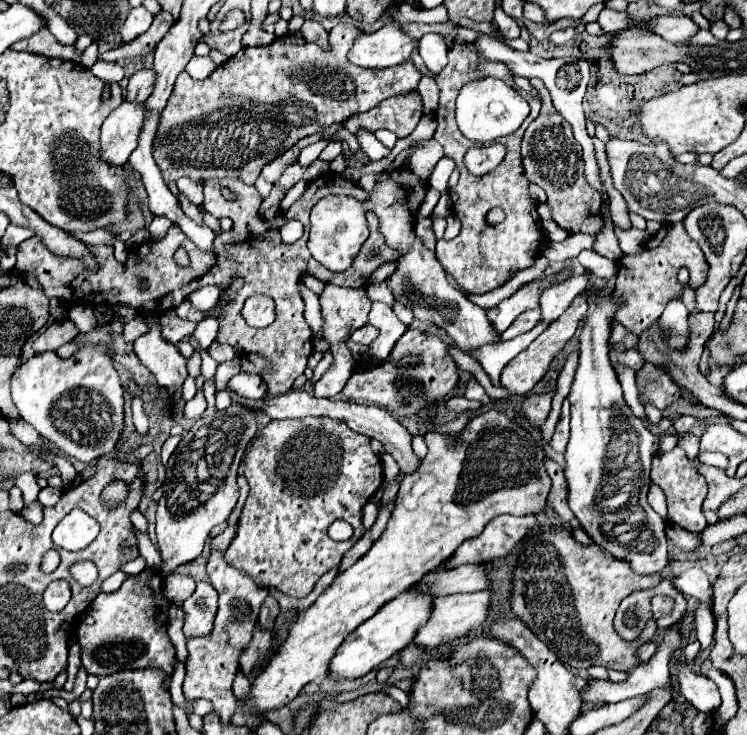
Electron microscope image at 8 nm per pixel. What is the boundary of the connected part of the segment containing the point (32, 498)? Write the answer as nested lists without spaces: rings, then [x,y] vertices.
[[[21,473],[15,479],[15,485],[22,491],[23,502],[25,505],[29,503],[37,503],[37,495],[39,495],[39,485],[33,473]]]

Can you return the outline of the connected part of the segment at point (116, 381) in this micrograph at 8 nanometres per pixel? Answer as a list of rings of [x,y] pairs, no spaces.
[[[87,345],[77,349],[69,359],[61,359],[51,351],[39,353],[25,361],[13,375],[11,391],[21,419],[33,425],[43,439],[51,441],[63,453],[81,463],[91,463],[115,451],[125,427],[125,387],[113,367],[113,359],[103,347]]]

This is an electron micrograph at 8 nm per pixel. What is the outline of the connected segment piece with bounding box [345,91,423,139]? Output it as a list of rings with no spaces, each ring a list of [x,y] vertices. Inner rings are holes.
[[[411,91],[407,95],[387,99],[379,107],[363,115],[353,115],[345,121],[345,127],[353,135],[357,135],[361,129],[367,129],[371,133],[379,129],[389,129],[401,139],[413,133],[421,115],[421,95],[417,91]]]

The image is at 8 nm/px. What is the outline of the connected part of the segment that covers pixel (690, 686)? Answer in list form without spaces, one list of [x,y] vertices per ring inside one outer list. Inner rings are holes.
[[[675,663],[675,675],[677,675],[677,683],[681,685],[679,691],[681,695],[701,713],[713,713],[719,705],[721,705],[721,697],[719,697],[719,689],[717,685],[703,677],[697,675],[689,663]]]

